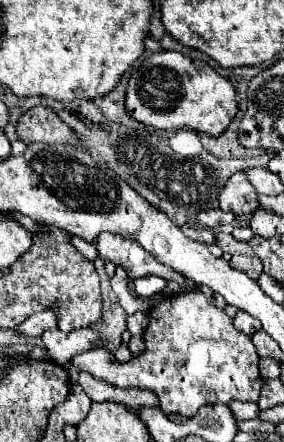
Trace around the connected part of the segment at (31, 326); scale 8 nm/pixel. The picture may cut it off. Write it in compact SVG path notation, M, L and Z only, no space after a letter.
M45 309L41 313L35 313L31 315L27 321L23 321L23 325L17 327L17 331L21 335L31 335L31 337L39 337L43 331L47 329L57 329L59 325L59 317L57 317L57 311L51 311L51 309Z

